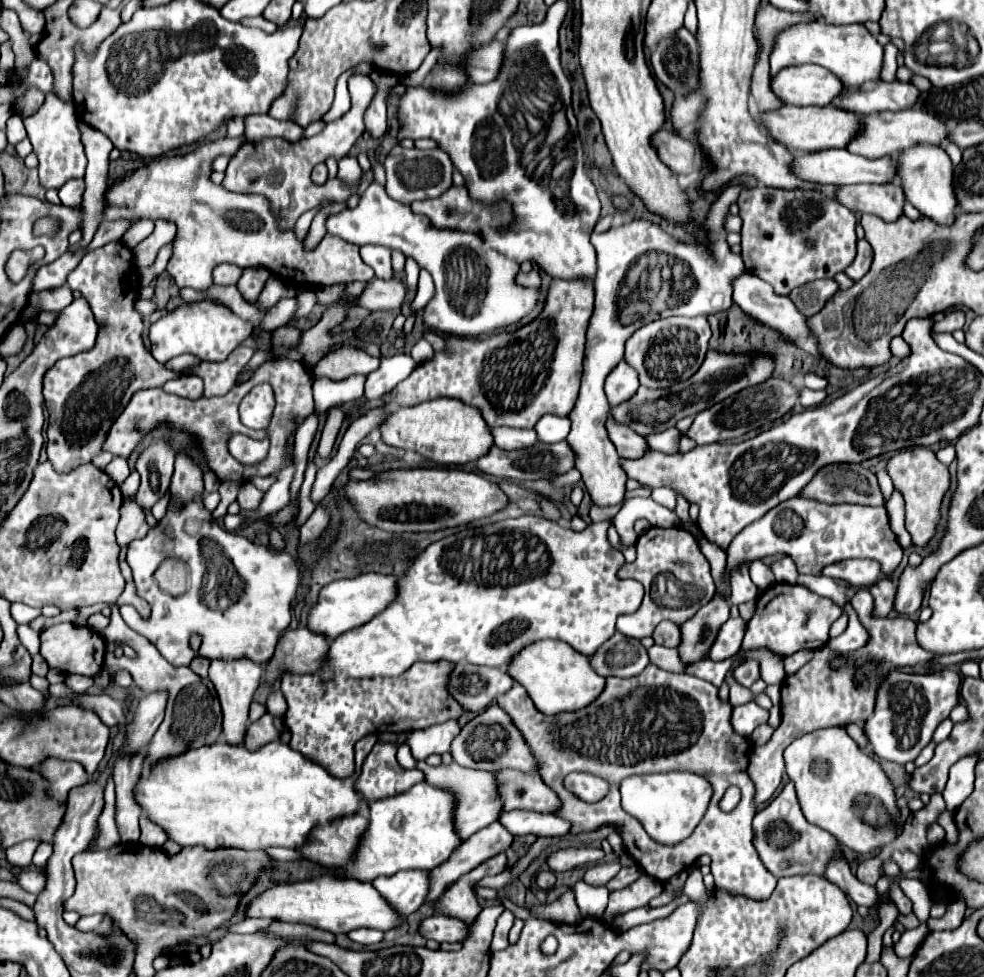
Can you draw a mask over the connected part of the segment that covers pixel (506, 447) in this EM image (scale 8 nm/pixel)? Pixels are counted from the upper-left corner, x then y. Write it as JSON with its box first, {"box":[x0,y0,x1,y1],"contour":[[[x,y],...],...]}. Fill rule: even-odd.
{"box":[491,427,539,451],"contour":[[[495,427],[491,429],[495,445],[503,451],[513,451],[521,447],[533,447],[533,443],[539,443],[537,433],[533,429],[509,429],[509,427]]]}

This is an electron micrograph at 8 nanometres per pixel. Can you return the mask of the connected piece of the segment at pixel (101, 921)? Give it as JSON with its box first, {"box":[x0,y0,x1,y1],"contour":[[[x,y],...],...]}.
{"box":[75,915,111,933],"contour":[[[91,915],[91,917],[81,917],[75,925],[79,931],[101,931],[101,933],[109,933],[111,925],[109,919],[103,915]]]}

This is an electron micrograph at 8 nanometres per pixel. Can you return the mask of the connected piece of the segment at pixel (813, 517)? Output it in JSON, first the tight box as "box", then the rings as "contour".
{"box":[725,495,901,581],"contour":[[[797,495],[785,503],[773,507],[765,517],[745,527],[727,549],[725,581],[733,567],[753,563],[771,555],[789,555],[797,569],[805,575],[821,577],[827,565],[845,559],[877,559],[883,575],[889,575],[901,563],[901,545],[889,527],[885,507],[861,507],[861,505],[827,505],[817,499],[805,499]]]}

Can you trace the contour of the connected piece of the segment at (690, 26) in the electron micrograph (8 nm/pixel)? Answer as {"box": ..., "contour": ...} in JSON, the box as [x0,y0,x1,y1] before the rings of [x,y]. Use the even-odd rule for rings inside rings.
{"box":[684,1,698,35],"contour":[[[694,1],[689,3],[689,7],[687,9],[687,13],[684,17],[684,26],[694,35],[697,32],[697,25],[698,25],[698,19],[697,19],[697,12],[696,7],[694,4]]]}

